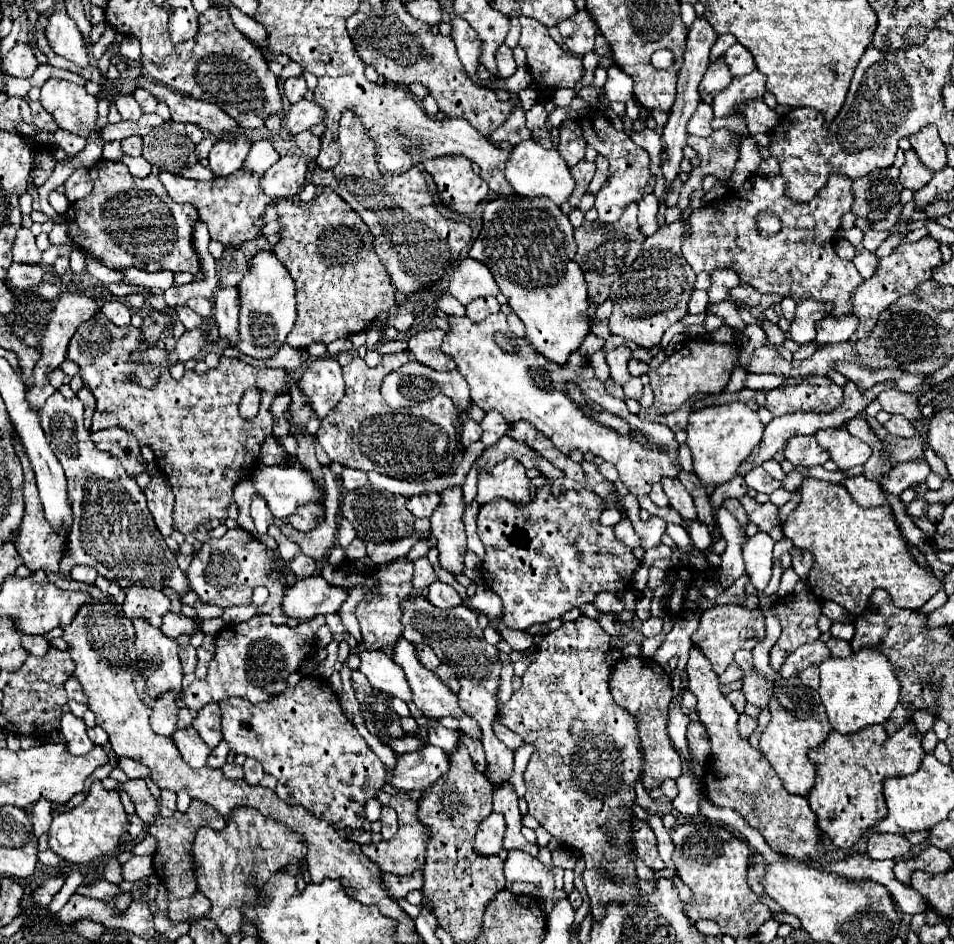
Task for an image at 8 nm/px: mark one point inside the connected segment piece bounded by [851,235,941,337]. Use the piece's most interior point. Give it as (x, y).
(910, 264)

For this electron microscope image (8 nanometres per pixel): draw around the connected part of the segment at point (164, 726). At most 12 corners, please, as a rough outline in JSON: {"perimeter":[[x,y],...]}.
{"perimeter":[[175,693],[155,701],[151,727],[161,735],[177,729],[179,713]]}

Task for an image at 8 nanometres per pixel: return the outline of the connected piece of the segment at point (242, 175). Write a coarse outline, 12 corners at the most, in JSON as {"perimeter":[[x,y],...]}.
{"perimeter":[[243,169],[215,181],[165,171],[177,203],[193,203],[211,239],[255,239],[265,205],[259,175]]}

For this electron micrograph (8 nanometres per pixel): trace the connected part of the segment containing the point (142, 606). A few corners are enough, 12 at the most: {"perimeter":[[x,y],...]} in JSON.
{"perimeter":[[127,587],[125,617],[155,627],[169,613],[169,599],[147,587]]}

